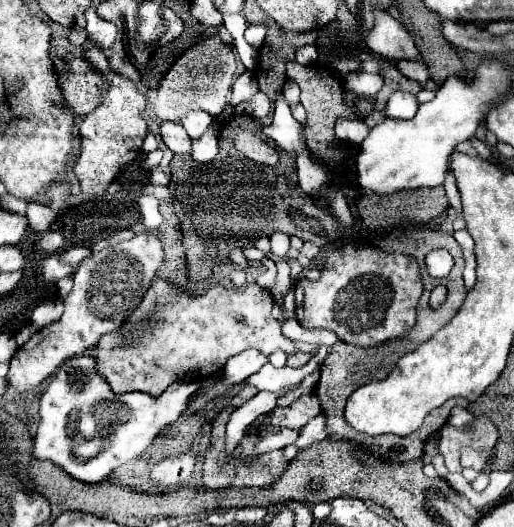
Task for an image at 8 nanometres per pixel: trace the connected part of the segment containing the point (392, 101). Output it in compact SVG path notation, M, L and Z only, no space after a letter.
M393 93L387 101L387 117L393 119L411 119L417 113L417 99L409 93Z

